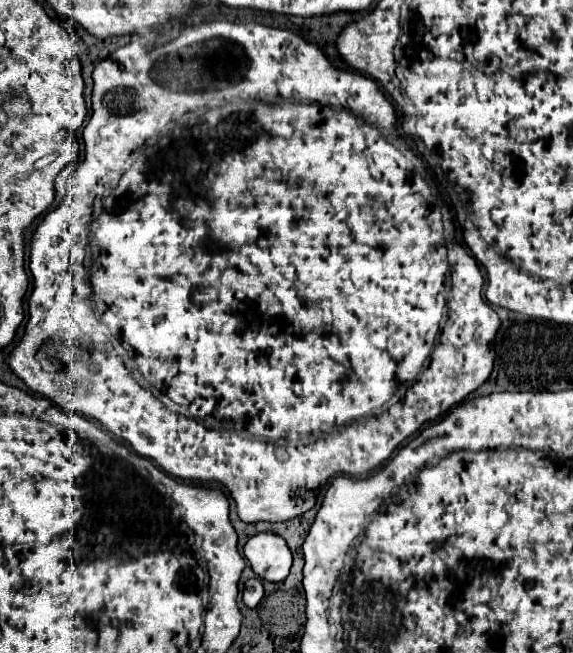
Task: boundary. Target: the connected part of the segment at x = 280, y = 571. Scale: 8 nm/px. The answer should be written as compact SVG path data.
M258 533L244 545L252 571L262 581L284 581L292 565L292 553L286 541L276 533Z

